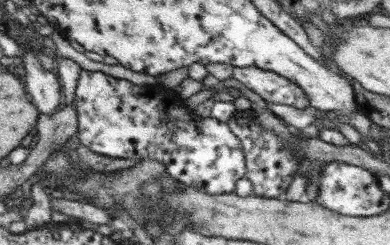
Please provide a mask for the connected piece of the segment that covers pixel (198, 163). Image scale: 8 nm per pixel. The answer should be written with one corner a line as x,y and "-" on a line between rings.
81,71
75,89
75,106
78,118
76,136
99,155
121,159
154,159
163,163
168,173
186,186
200,189
207,195
232,193
235,183
244,177
246,161
239,139
231,132
228,123
215,118
197,119
194,112
185,105
185,100
175,95
172,89
159,89
156,85
133,85
130,81
118,79
99,71

